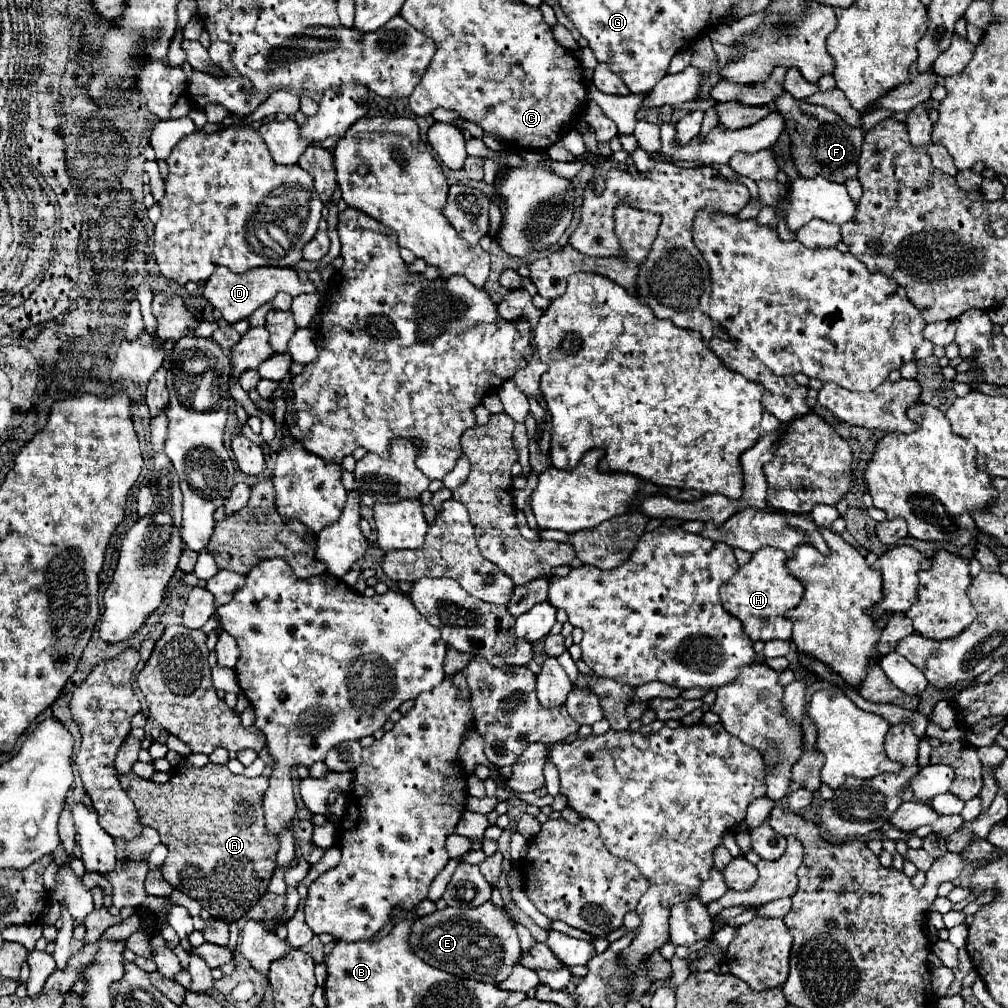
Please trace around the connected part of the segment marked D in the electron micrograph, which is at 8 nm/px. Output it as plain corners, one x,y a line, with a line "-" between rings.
219,267
205,283
203,297
221,311
227,323
235,323
235,321
247,319
255,309
269,303
279,291
285,291
295,297
301,293
315,293
315,285
311,281
299,283
297,271
291,267
255,267
245,273
233,273
227,267

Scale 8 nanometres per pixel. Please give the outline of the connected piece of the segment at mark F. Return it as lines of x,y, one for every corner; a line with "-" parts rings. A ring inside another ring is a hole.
783,91
773,103
775,109
783,113
787,129
797,129
797,131
789,131
793,143
791,153
803,177
823,175
829,181
837,181
837,183
845,183
845,179
855,177
861,143
865,137
865,133
859,127
847,125
835,111
827,111
825,107
793,99
793,95
789,95
787,91

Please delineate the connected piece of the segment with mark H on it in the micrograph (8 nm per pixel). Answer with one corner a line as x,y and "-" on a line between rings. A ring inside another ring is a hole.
761,547
759,551
753,553
751,561
741,565
739,571
721,587
721,603
723,607
735,615
741,623
743,623
743,629
745,633
749,635
751,641
771,641
771,639
791,639
791,619
785,619
785,613
793,607
797,607
797,603
801,601
801,595
803,595
803,585
799,579
795,579
787,567
785,567
785,561
787,561
787,555
785,551
781,549
775,549
775,547

